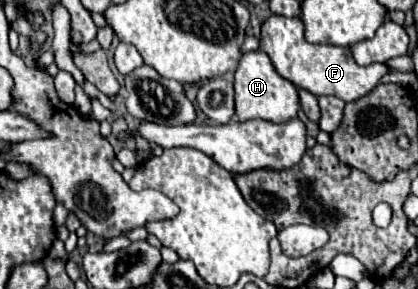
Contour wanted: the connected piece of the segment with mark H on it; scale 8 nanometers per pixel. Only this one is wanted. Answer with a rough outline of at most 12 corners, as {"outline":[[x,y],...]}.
{"outline":[[262,50],[236,70],[236,116],[286,122],[298,88]]}

